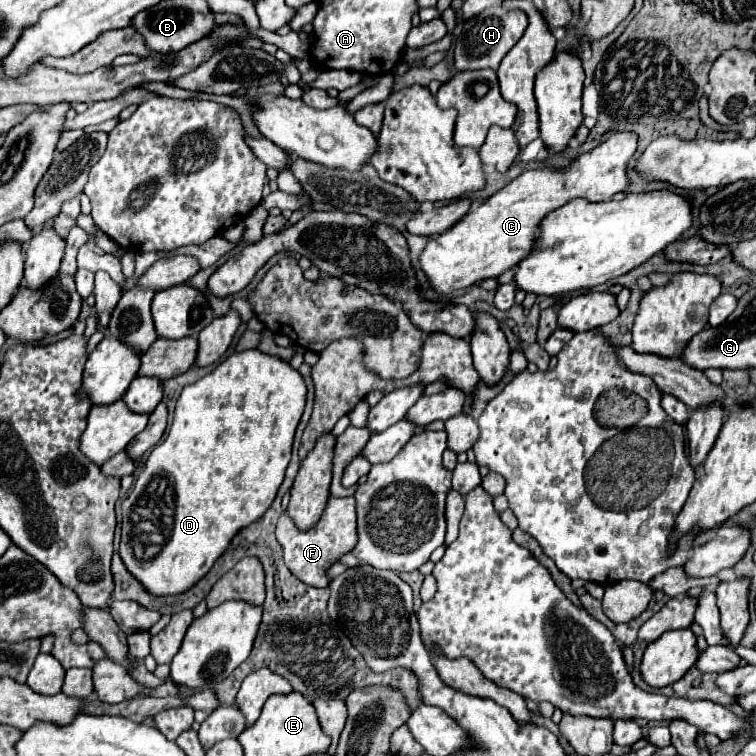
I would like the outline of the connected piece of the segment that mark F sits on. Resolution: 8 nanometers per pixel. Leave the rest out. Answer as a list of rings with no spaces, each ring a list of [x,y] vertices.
[[[329,496],[329,502],[325,504],[323,516],[319,518],[319,522],[309,528],[309,530],[299,530],[295,526],[295,522],[287,516],[281,514],[279,522],[277,522],[277,540],[283,548],[285,554],[285,564],[291,570],[291,574],[295,574],[301,582],[315,586],[315,588],[325,588],[331,582],[331,576],[327,576],[327,570],[345,554],[349,554],[355,544],[357,544],[357,524],[355,524],[355,498],[347,496],[347,498],[335,498]]]

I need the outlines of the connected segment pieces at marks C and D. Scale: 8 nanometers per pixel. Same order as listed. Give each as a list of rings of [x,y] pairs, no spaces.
[[[613,132],[597,148],[581,154],[569,166],[569,170],[557,172],[553,168],[541,168],[523,172],[489,200],[485,200],[477,210],[469,210],[471,202],[461,198],[449,202],[447,206],[415,214],[407,222],[407,232],[431,238],[419,256],[421,270],[425,272],[429,286],[437,294],[451,294],[453,290],[469,288],[485,278],[497,278],[505,270],[519,264],[519,260],[523,260],[523,256],[535,248],[535,234],[543,216],[555,208],[561,208],[567,204],[567,200],[585,198],[591,202],[603,202],[625,190],[629,184],[627,162],[633,158],[635,148],[637,136],[633,132]]]
[[[259,350],[235,352],[233,356],[223,360],[213,372],[209,372],[201,380],[193,382],[191,386],[183,388],[179,400],[177,400],[177,406],[175,406],[175,418],[173,418],[173,424],[169,428],[169,436],[161,442],[161,446],[157,446],[151,452],[151,456],[149,456],[143,472],[139,474],[131,494],[121,504],[123,520],[121,520],[119,556],[121,556],[127,572],[131,572],[131,576],[137,576],[137,580],[143,584],[143,588],[151,596],[177,596],[177,592],[187,592],[203,576],[207,576],[207,570],[211,570],[213,564],[221,558],[221,554],[227,550],[227,544],[233,540],[233,536],[239,530],[253,524],[255,520],[259,520],[263,516],[263,512],[267,512],[267,508],[271,506],[271,502],[277,496],[277,490],[285,478],[287,464],[291,460],[291,444],[293,444],[295,428],[297,428],[299,418],[303,414],[303,408],[305,408],[305,394],[307,394],[307,388],[305,388],[305,382],[297,370],[293,370],[287,362],[283,362],[275,356],[267,356]]]

